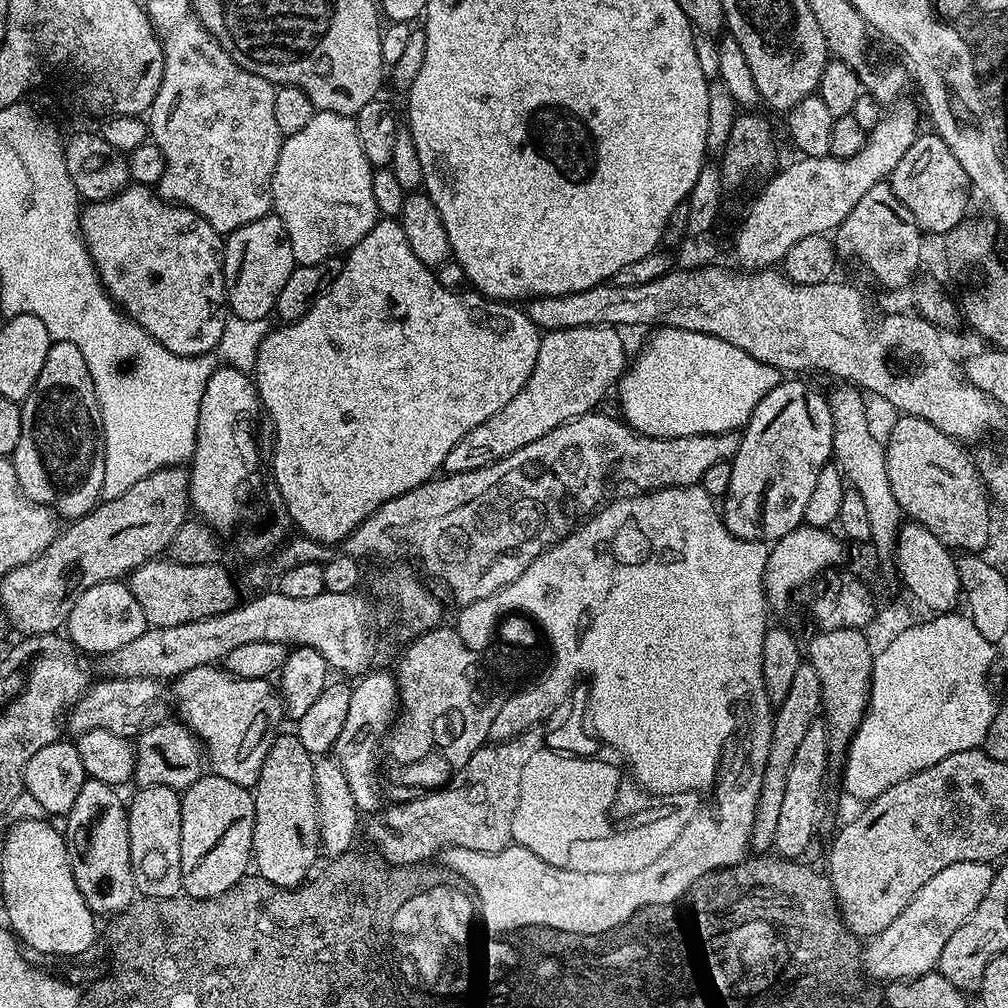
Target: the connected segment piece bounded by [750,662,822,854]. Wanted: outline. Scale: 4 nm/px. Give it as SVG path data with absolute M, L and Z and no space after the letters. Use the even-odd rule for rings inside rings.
M802 662L790 681L790 690L786 690L786 698L782 698L780 704L775 705L772 717L772 740L768 743L768 757L762 774L762 790L758 794L758 806L754 814L754 826L752 827L752 839L750 848L753 853L764 854L772 848L774 842L774 829L778 827L778 814L782 810L782 797L786 794L786 774L790 774L790 762L794 762L794 754L806 730L811 724L817 723L822 709L822 682L814 666Z

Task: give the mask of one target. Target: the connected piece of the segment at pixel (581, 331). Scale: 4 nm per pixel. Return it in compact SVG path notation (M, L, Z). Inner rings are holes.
M606 324L544 332L534 370L530 370L530 378L522 390L518 390L502 410L463 436L444 459L443 471L454 474L482 469L537 441L560 424L593 411L626 371L624 340L620 332L619 327Z

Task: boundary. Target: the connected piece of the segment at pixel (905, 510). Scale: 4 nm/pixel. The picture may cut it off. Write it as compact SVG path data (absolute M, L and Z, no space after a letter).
M905 416L895 417L892 424L892 433L886 436L886 470L890 474L890 488L894 490L894 498L898 498L898 506L901 513L911 523L920 524L938 542L942 542L947 548L959 550L961 553L983 553L986 542L990 538L990 518L992 512L990 497L985 489L984 482L980 478L977 465L963 452L961 445L951 436L942 434L938 426L926 422L922 418Z

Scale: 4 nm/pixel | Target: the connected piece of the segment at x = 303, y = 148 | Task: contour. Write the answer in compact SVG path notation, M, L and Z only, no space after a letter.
M317 110L298 134L287 137L281 143L278 166L272 179L272 206L282 226L286 226L290 250L294 250L297 264L322 262L331 256L343 257L362 238L366 238L366 234L370 234L378 219L374 206L373 171L362 150L355 119L337 112Z

